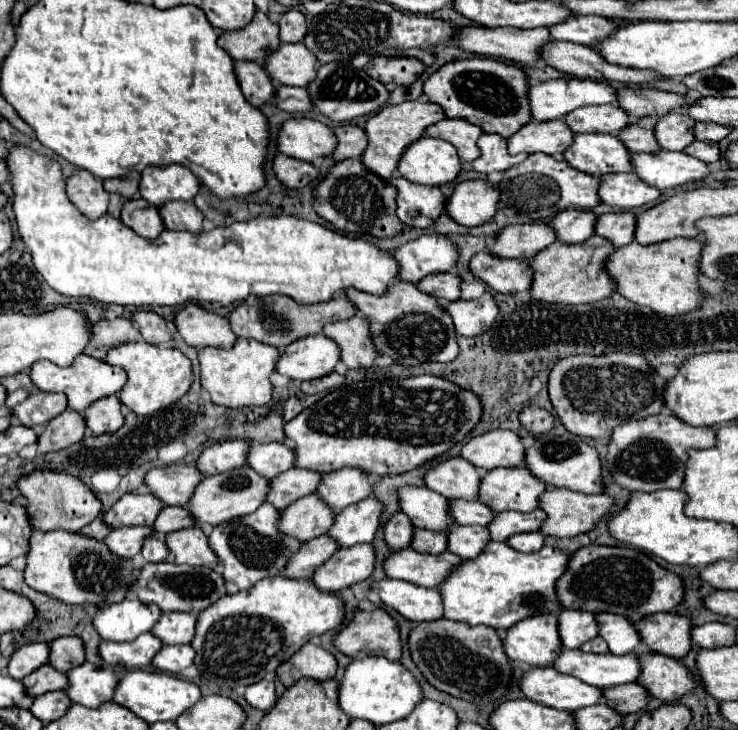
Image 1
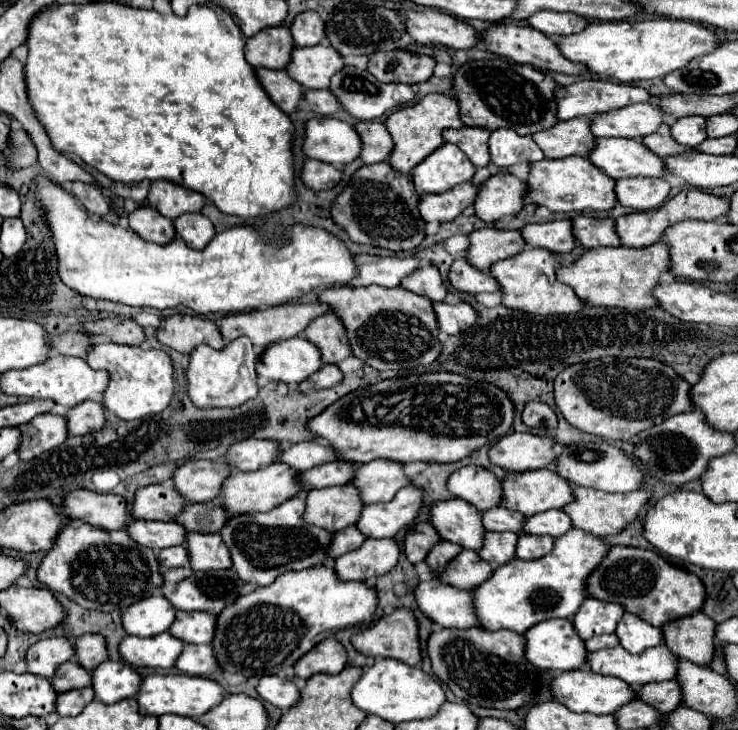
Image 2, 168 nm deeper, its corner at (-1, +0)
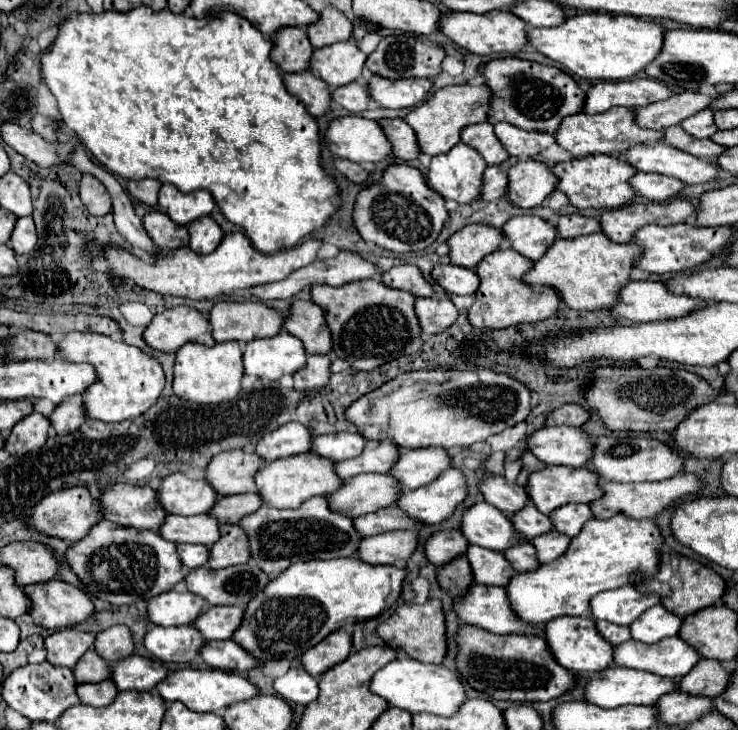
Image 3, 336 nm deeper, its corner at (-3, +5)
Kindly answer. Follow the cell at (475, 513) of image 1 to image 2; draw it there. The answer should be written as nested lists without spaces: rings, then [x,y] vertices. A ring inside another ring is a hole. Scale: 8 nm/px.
[[[495,507],[491,511],[483,513],[483,525],[487,531],[511,531],[521,533],[523,531],[525,515],[519,511],[511,511],[507,507]]]

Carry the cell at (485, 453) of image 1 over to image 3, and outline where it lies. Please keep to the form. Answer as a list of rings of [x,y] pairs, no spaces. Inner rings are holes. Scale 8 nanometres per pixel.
[[[543,426],[527,438],[527,450],[541,462],[563,466],[585,466],[591,458],[593,442],[581,428]]]

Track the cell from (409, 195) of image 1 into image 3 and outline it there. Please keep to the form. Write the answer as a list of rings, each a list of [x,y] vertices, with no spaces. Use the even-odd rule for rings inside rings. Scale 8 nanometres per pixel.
[[[487,166],[481,184],[481,198],[477,200],[479,202],[499,200],[505,194],[505,188],[507,188],[507,174],[501,172],[497,166]]]

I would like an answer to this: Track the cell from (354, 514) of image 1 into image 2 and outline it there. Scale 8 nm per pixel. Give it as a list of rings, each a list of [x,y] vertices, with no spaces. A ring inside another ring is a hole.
[[[407,485],[389,503],[365,505],[357,527],[365,533],[365,537],[395,537],[401,529],[409,527],[415,521],[421,507],[423,489]]]

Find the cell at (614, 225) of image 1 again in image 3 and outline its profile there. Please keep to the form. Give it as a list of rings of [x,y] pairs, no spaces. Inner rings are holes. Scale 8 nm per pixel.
[[[567,214],[559,218],[557,236],[559,238],[577,238],[585,234],[601,232],[601,222],[597,218],[587,218],[583,214]]]

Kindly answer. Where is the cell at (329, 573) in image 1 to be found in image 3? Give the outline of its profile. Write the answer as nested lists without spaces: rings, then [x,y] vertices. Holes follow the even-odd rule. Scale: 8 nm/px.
[[[391,530],[361,540],[359,558],[367,564],[403,564],[417,546],[417,534],[409,530]]]

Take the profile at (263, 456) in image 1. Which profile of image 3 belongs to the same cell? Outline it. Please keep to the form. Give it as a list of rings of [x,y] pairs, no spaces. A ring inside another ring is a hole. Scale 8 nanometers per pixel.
[[[337,432],[337,434],[321,434],[313,438],[311,452],[327,458],[331,462],[355,458],[361,454],[365,446],[365,438],[361,438],[359,432]]]

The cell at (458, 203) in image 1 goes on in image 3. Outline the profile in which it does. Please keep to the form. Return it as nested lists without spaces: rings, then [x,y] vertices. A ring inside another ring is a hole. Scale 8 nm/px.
[[[535,160],[517,162],[507,172],[509,190],[505,192],[505,200],[519,208],[535,208],[541,206],[543,200],[555,190],[557,178],[553,172]]]

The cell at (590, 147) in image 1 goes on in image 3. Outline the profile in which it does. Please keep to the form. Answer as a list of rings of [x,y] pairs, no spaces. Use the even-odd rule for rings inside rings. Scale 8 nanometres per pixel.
[[[663,142],[655,146],[649,144],[631,146],[625,152],[625,162],[641,172],[657,172],[673,176],[685,184],[701,184],[715,180],[719,176],[719,168],[713,162],[695,158]]]

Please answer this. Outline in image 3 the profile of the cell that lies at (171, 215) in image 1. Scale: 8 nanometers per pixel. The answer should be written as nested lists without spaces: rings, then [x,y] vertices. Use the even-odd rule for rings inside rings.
[[[211,216],[197,218],[187,228],[189,228],[189,236],[191,236],[189,248],[197,254],[213,252],[223,238],[223,230],[219,228],[219,224]]]

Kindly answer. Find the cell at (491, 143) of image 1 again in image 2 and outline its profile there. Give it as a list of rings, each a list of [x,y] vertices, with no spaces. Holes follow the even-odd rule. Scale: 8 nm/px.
[[[495,129],[489,139],[491,161],[499,167],[511,167],[523,161],[535,163],[545,155],[531,137],[521,137],[509,129]]]

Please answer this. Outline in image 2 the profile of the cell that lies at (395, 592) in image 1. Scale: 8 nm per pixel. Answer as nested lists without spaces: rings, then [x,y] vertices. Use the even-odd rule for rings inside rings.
[[[431,579],[417,585],[415,599],[419,609],[441,627],[479,627],[471,591],[457,589],[453,585],[441,583],[439,579]]]

